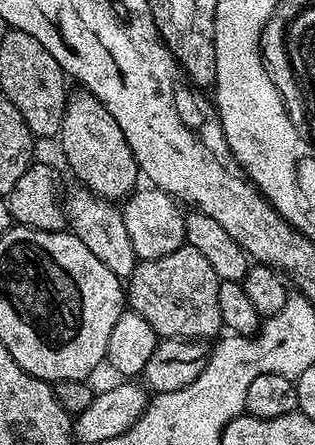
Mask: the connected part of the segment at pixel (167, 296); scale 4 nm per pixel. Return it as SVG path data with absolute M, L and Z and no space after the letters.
M180 248L163 258L142 260L127 279L127 304L135 314L147 318L161 338L208 341L222 335L219 286L215 270L199 250Z

